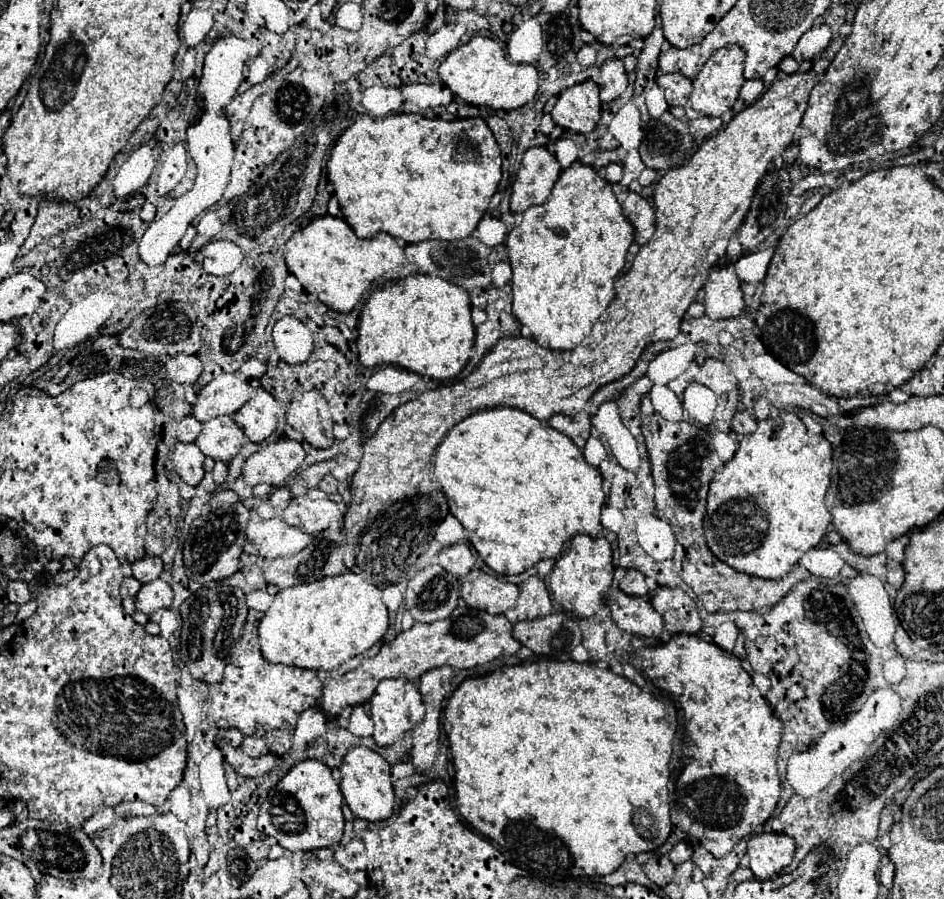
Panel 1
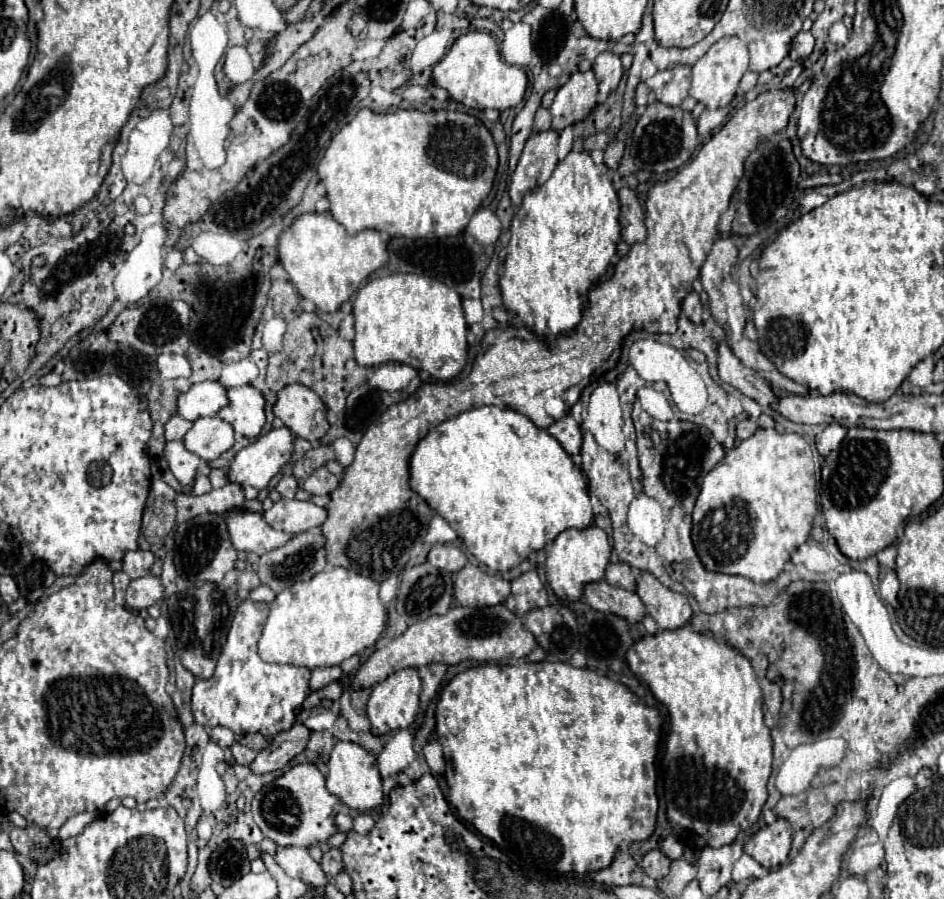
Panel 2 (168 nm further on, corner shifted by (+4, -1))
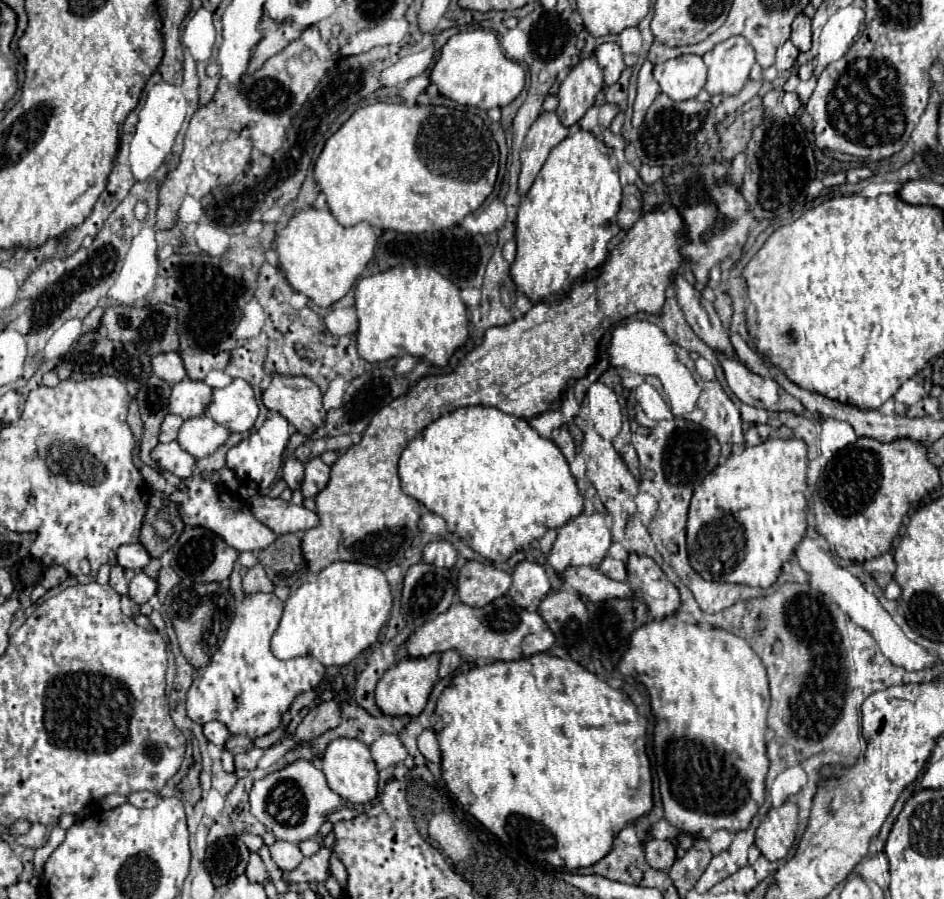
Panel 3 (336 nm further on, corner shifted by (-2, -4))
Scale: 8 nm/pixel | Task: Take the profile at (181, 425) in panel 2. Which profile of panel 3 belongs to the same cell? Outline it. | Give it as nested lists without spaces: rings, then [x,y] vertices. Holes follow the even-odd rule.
[[[168,415],[160,427],[160,443],[170,443],[176,441],[176,433],[180,431],[180,425],[184,423],[182,417],[176,415]]]

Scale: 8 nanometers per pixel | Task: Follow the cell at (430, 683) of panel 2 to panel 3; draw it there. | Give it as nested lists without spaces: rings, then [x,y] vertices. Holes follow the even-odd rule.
[[[444,651],[440,655],[440,669],[438,669],[438,677],[444,679],[448,677],[450,673],[454,673],[458,667],[460,667],[460,655],[456,651]]]

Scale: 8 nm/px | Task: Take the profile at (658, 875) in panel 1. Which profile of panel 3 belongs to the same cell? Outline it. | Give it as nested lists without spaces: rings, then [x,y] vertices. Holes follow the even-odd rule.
[[[650,839],[646,845],[644,845],[644,851],[646,851],[646,861],[654,867],[654,869],[660,869],[660,871],[670,871],[670,867],[674,865],[676,861],[676,849],[670,841],[658,841],[658,839]]]

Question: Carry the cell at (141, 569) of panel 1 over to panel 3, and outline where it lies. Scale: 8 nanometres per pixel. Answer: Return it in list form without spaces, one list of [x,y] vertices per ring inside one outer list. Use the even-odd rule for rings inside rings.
[[[134,543],[134,545],[122,545],[118,549],[118,563],[124,567],[124,569],[132,569],[132,571],[142,571],[148,563],[150,563],[150,555],[148,551],[140,545],[140,543]]]

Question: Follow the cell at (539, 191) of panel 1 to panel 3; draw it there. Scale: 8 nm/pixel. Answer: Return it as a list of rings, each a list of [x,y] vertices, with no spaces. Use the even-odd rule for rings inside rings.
[[[542,113],[530,127],[520,161],[522,161],[522,171],[518,179],[518,193],[524,195],[532,187],[532,181],[540,173],[544,161],[548,159],[548,153],[568,137],[568,129],[558,121],[556,113]]]

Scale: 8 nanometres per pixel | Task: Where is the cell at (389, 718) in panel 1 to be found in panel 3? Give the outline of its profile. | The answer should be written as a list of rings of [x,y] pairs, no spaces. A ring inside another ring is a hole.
[[[430,655],[428,659],[402,659],[398,665],[394,665],[392,669],[388,669],[384,673],[384,677],[378,681],[376,687],[376,705],[380,705],[382,713],[388,713],[392,717],[392,713],[396,713],[396,717],[416,717],[416,713],[420,713],[420,709],[424,709],[428,695],[434,687],[434,681],[438,679],[438,655]]]

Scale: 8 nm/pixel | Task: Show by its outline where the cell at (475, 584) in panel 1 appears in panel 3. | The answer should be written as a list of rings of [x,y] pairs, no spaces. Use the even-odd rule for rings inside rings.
[[[468,561],[458,573],[458,599],[470,607],[484,607],[508,593],[512,575],[492,565]]]

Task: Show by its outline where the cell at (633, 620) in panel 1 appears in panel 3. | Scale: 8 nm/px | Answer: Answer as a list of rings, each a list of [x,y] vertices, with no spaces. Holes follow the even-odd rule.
[[[574,567],[574,569],[566,569],[562,577],[564,577],[566,589],[578,591],[582,597],[586,597],[592,603],[600,603],[608,599],[624,599],[634,595],[628,583],[614,581],[602,575],[598,569]]]

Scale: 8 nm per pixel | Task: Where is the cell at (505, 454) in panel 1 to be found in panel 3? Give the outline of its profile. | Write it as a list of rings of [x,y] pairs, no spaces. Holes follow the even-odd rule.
[[[462,407],[436,419],[408,443],[398,465],[402,491],[418,499],[428,511],[442,515],[448,529],[464,539],[476,553],[492,563],[504,563],[514,553],[542,539],[548,529],[560,529],[564,521],[584,511],[584,497],[570,473],[568,461],[552,439],[542,437],[528,421],[494,407]]]

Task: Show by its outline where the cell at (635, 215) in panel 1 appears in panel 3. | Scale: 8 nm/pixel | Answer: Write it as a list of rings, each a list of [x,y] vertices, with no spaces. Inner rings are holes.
[[[626,185],[622,191],[622,203],[618,211],[618,225],[620,229],[628,231],[640,217],[642,217],[642,193],[636,189],[636,185]]]

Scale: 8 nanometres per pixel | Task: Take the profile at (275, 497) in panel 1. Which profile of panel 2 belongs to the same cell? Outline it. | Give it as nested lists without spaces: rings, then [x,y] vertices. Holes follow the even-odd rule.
[[[282,476],[276,490],[280,492],[282,498],[294,498],[294,494],[298,490],[298,480],[294,476]]]

